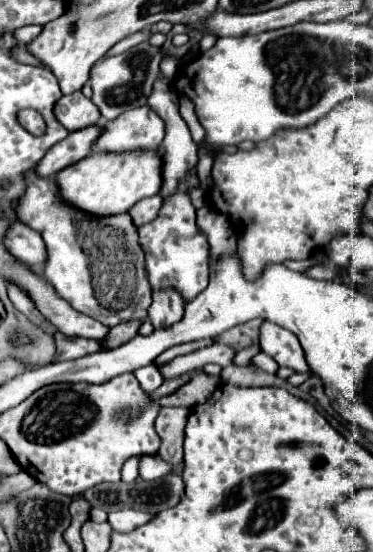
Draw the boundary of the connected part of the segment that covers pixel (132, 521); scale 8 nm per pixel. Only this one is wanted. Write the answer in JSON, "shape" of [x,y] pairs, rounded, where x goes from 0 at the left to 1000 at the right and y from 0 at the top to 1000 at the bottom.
{"shape":[[[332,920],[290,931],[295,953],[327,967],[365,960],[370,953],[391,949],[402,938],[408,938],[408,931],[391,931],[391,928],[375,928],[359,920]]]}

